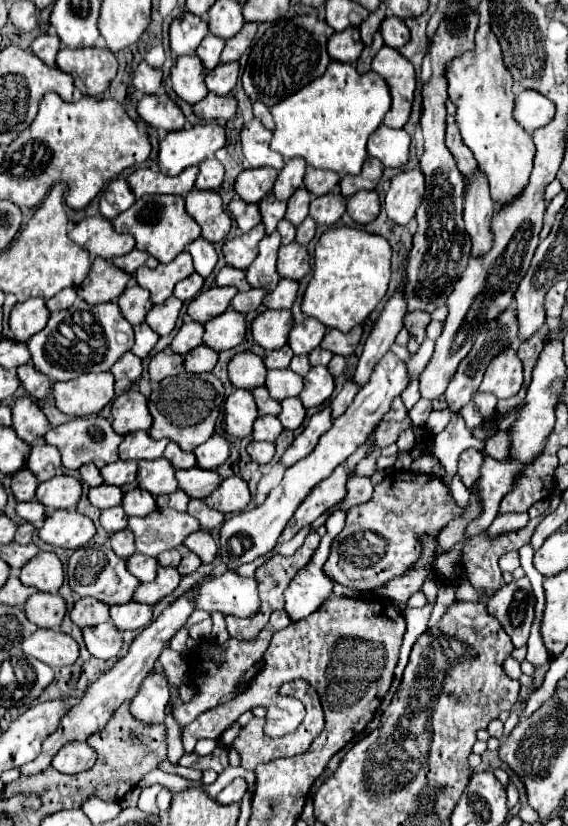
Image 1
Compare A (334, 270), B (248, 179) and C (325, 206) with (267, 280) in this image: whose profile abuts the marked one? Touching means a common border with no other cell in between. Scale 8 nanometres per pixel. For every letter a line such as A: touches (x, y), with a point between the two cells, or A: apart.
A: apart
B: apart
C: apart

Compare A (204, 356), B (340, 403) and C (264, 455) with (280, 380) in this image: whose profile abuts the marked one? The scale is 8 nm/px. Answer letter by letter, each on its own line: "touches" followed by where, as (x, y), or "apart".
A: apart
B: apart
C: apart

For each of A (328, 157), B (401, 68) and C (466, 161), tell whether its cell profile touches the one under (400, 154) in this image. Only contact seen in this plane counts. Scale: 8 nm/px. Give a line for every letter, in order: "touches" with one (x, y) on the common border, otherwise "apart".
A: touches (368, 139)
B: touches (392, 127)
C: apart

